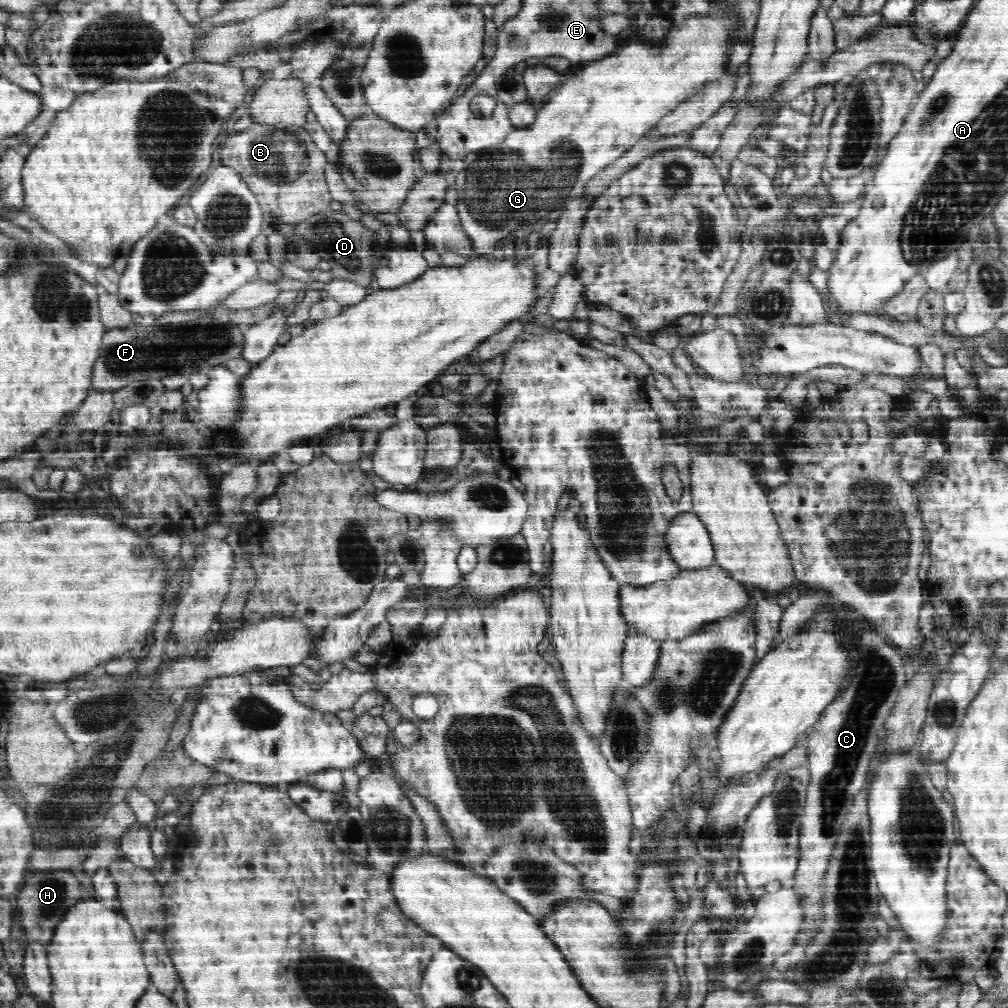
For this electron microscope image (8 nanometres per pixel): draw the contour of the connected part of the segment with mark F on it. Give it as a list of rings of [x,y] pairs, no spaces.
[[[208,317],[205,320],[172,325],[150,322],[106,330],[93,368],[92,388],[112,391],[148,377],[160,379],[170,374],[191,375],[202,371],[206,366],[224,365],[226,360],[240,357],[242,329],[243,326],[230,321],[219,322]]]

